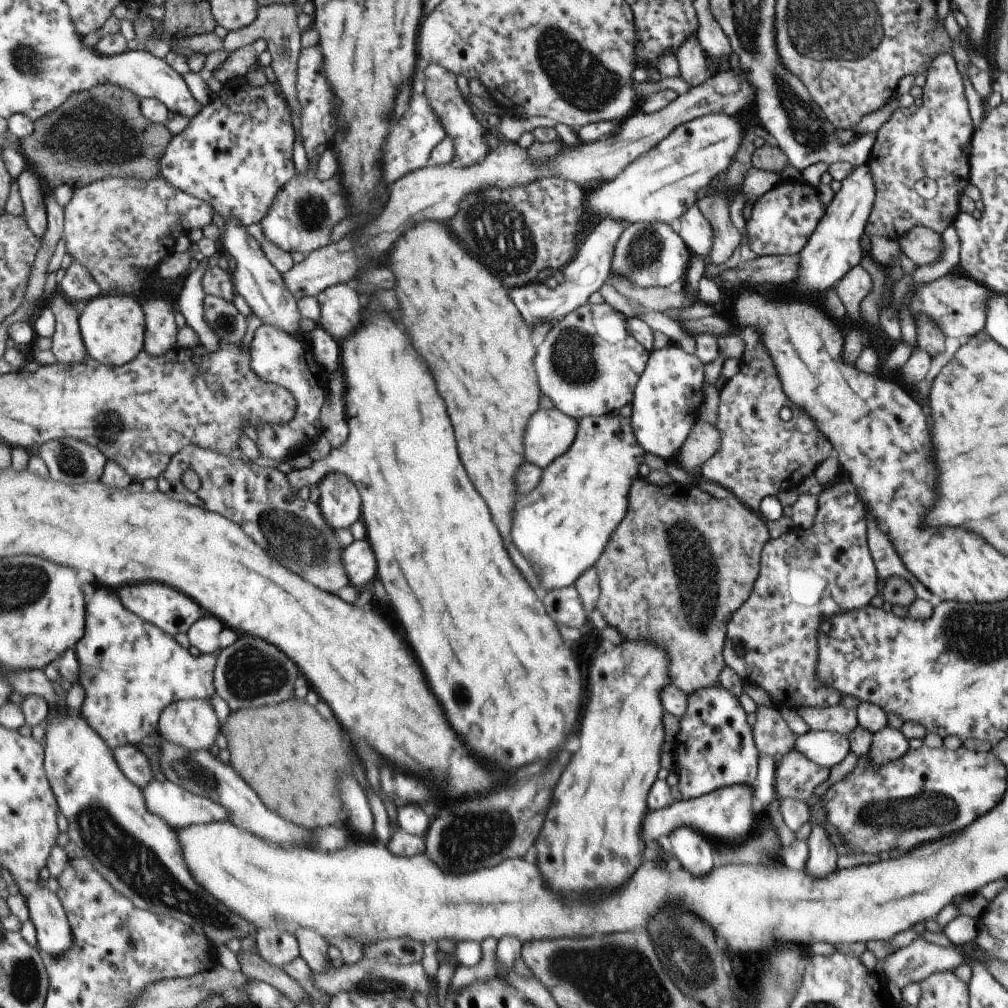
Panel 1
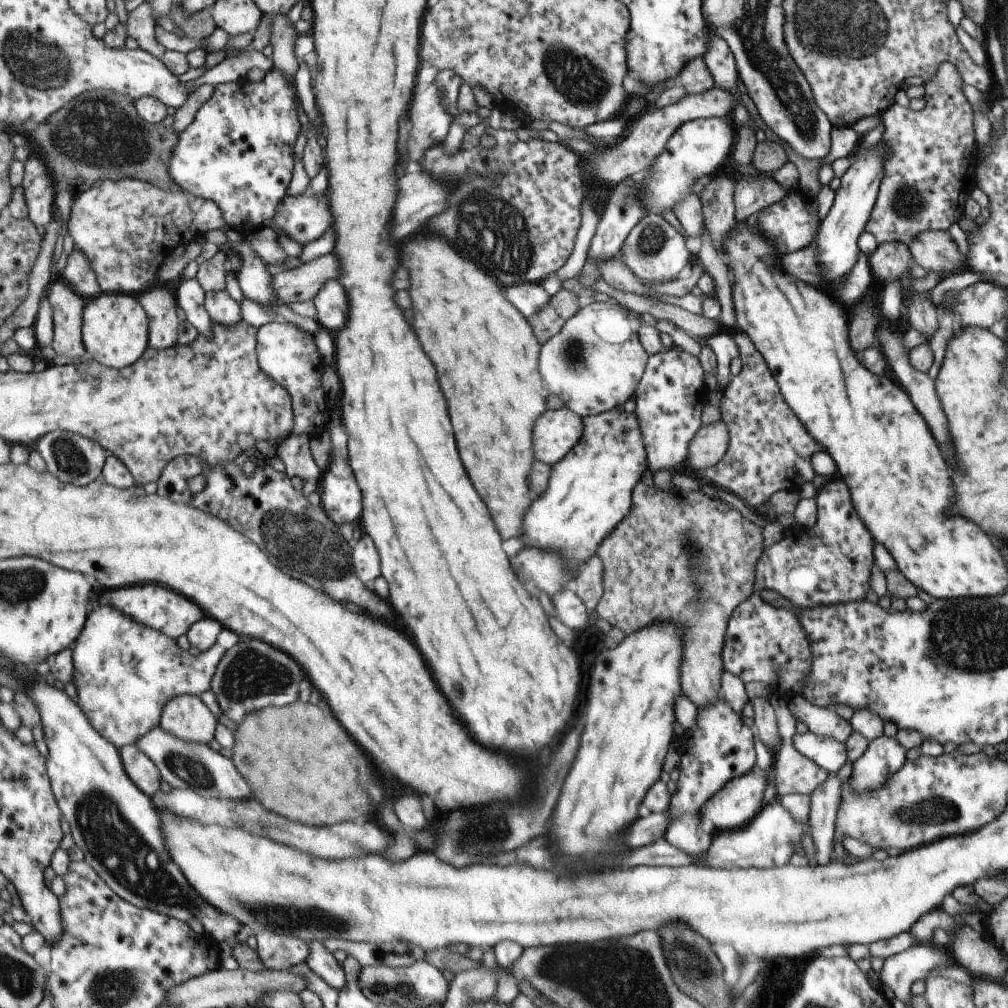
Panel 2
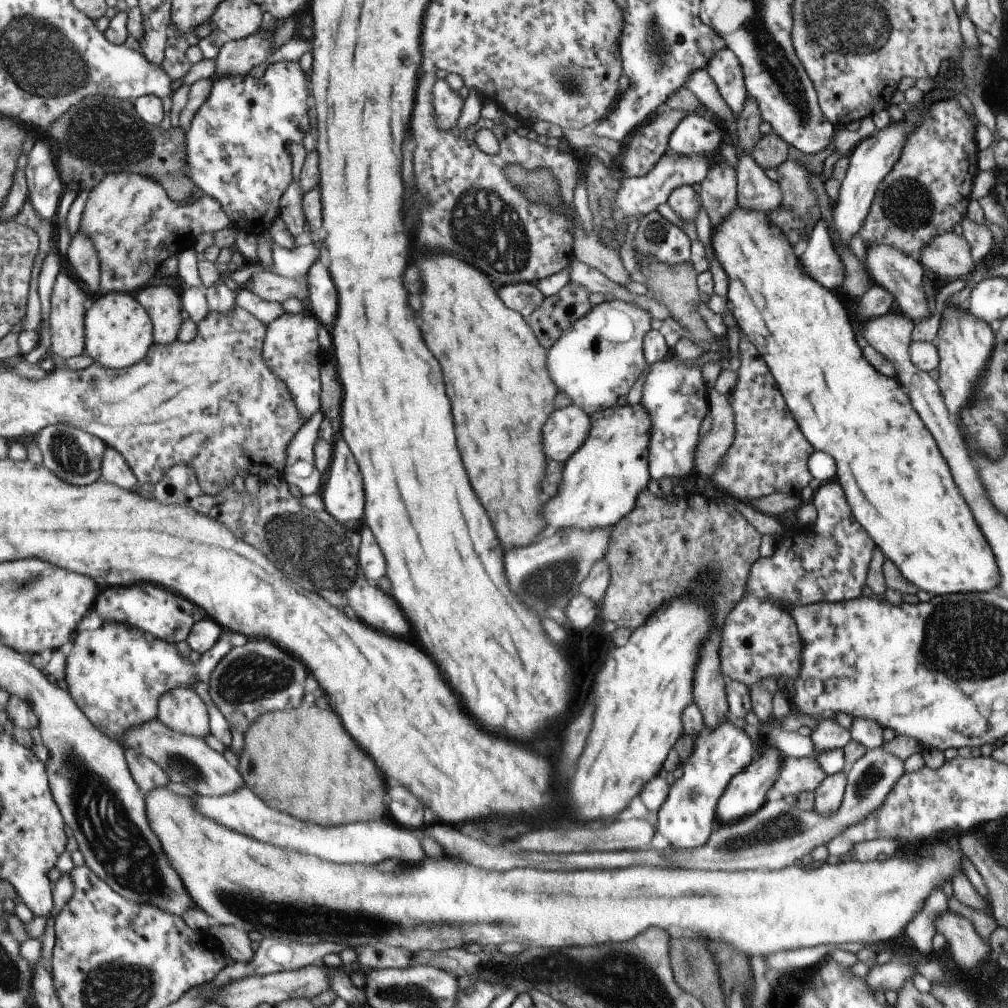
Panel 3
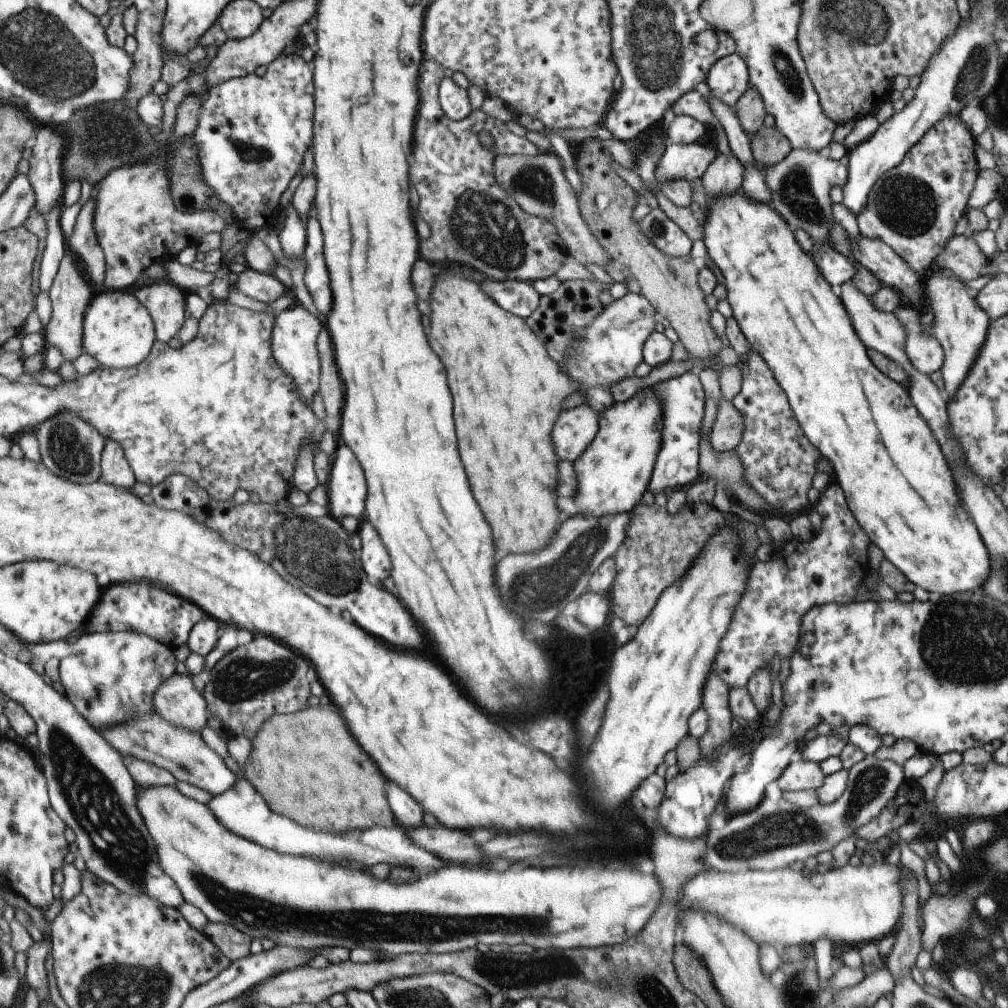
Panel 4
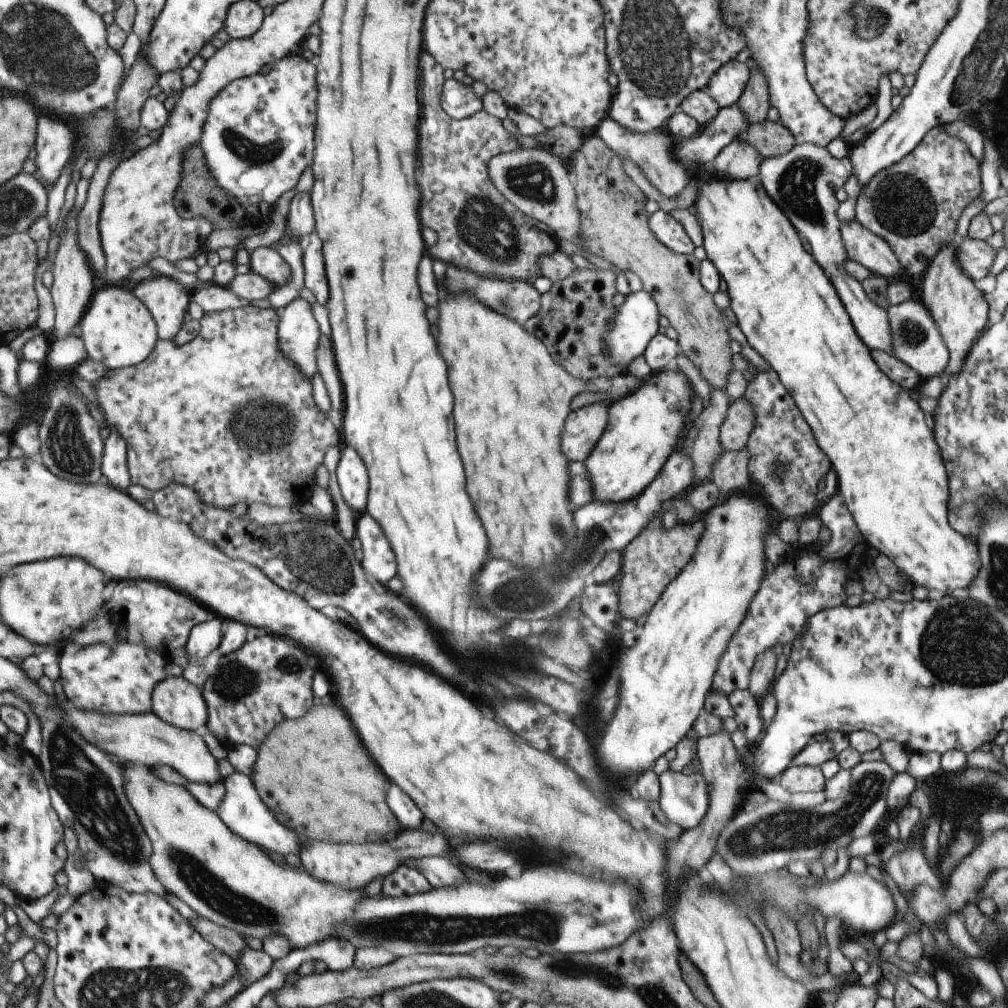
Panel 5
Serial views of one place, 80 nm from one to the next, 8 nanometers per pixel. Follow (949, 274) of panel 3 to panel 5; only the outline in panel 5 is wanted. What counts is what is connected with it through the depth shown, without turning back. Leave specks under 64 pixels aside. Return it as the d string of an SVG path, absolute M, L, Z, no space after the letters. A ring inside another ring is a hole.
M963 237L955 242L956 259L972 280L989 274L989 267L997 250L985 241Z

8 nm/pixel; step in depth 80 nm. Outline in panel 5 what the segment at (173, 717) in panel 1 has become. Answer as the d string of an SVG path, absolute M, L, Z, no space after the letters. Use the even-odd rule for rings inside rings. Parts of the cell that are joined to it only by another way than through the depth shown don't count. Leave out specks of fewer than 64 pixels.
M182 675L163 679L155 688L153 713L173 726L203 732L208 723L204 693Z

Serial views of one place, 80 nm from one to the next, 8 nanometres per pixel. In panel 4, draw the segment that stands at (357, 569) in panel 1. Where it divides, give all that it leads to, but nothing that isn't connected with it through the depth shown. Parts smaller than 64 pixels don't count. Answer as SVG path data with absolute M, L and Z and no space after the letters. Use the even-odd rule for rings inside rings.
M363 522L361 528L357 528L358 535L361 540L361 552L363 552L363 558L361 558L362 564L365 564L365 570L367 574L373 578L373 580L385 580L391 576L391 556L389 552L385 550L383 546L383 540L379 536L379 532L373 528L371 522Z

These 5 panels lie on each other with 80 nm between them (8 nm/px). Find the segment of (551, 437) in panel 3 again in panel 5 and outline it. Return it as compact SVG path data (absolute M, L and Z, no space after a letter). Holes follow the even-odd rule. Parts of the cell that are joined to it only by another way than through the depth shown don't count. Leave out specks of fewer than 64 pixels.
M598 401L571 411L563 436L563 452L569 460L581 460L583 463L589 456L604 431L608 408Z

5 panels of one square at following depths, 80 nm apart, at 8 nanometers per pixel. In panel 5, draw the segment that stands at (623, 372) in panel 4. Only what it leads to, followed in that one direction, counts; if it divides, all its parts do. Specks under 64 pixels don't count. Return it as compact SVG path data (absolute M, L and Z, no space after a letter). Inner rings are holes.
M645 291L629 293L623 304L617 307L617 316L604 334L606 354L619 368L625 370L629 362L642 354L645 345L657 334L658 310L651 295Z

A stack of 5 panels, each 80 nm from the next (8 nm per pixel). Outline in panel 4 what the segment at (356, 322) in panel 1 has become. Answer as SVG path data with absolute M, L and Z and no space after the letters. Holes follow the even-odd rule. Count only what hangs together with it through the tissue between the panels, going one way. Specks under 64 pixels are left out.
M314 204L307 224L307 242L305 251L306 269L305 284L313 296L313 302L326 318L333 306L333 292L331 292L331 279L327 270L326 256L324 255L324 232L322 231L318 210Z

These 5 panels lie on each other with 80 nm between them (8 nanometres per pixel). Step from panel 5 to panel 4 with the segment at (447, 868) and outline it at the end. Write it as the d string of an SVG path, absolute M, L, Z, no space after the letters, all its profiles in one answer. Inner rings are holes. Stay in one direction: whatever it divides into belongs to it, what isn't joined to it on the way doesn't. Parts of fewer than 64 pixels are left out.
M244 774L224 793L213 797L208 805L228 829L232 829L234 833L247 840L276 850L281 854L313 857L331 862L331 864L340 864L341 861L359 861L369 868L379 863L389 863L393 866L413 868L425 876L429 876L429 874L433 876L445 866L445 862L439 856L435 856L432 852L415 844L407 830L403 830L403 828L377 826L377 828L370 828L365 832L354 831L349 835L337 836L308 829L291 818L275 812Z

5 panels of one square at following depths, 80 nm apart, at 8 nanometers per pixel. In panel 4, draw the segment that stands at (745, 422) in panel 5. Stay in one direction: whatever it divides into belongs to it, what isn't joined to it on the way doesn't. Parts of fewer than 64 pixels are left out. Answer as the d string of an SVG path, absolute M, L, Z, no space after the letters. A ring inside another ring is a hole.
M721 398L709 438L713 450L717 452L733 451L739 444L743 429L742 414L731 402Z

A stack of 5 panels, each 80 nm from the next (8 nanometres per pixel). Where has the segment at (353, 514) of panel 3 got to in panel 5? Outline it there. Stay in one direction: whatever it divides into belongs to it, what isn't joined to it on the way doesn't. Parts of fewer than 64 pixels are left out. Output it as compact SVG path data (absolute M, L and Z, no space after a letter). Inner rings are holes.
M355 448L341 450L341 459L336 470L340 492L355 515L367 510L369 498L369 474L363 458Z

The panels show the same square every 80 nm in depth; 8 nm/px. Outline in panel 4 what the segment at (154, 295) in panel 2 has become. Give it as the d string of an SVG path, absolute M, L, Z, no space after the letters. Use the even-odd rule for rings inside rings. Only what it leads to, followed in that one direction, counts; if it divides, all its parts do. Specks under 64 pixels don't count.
M169 278L151 282L135 292L141 304L152 313L159 341L169 342L177 337L185 321L189 320L190 293Z

